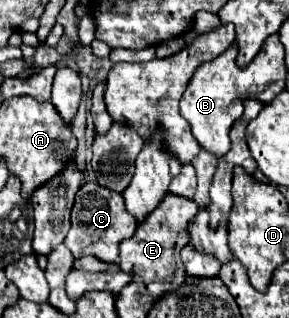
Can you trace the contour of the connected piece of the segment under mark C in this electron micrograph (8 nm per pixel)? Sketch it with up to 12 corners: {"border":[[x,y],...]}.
{"border":[[98,182],[76,192],[64,244],[74,258],[118,262],[138,222]]}

